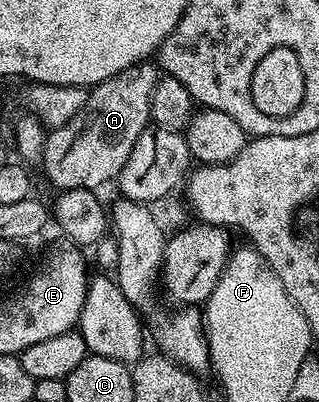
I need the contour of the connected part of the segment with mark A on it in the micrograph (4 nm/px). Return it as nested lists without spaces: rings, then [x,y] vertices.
[[[153,62],[127,66],[101,84],[92,85],[87,102],[67,126],[52,129],[45,137],[45,172],[57,190],[66,188],[100,189],[100,184],[120,177],[139,134],[151,124],[151,102],[162,73]]]

